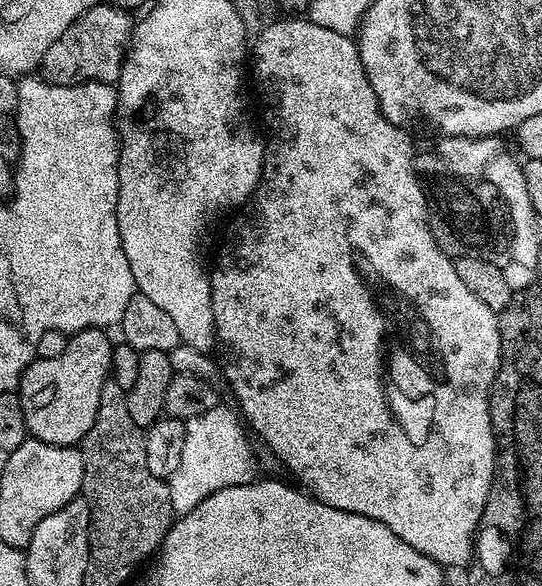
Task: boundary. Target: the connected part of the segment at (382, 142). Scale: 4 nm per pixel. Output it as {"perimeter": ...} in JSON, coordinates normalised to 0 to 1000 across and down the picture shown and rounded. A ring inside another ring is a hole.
{"perimeter":[[[572,31],[537,32],[544,34],[507,34],[489,43],[470,77],[459,82],[459,123],[470,128],[470,150],[493,183],[493,225],[489,218],[478,316],[461,341],[424,370],[426,384],[404,423],[397,459],[386,464],[393,573],[411,585],[426,613],[419,621],[419,648],[461,735],[500,763],[502,775],[522,785],[548,817],[568,826],[565,831],[583,853],[622,870],[701,887],[740,925],[755,925],[762,939],[784,945],[784,952],[806,959],[812,969],[854,973],[878,947],[884,886],[906,841],[906,824],[913,821],[904,672],[928,613],[921,541],[873,495],[862,493],[843,469],[838,442],[806,420],[788,370],[784,316],[766,295],[769,253],[751,234],[753,220],[718,208],[699,184],[696,160],[688,160],[688,147],[681,147],[681,133],[666,113],[657,70],[622,51],[585,44]]]}

